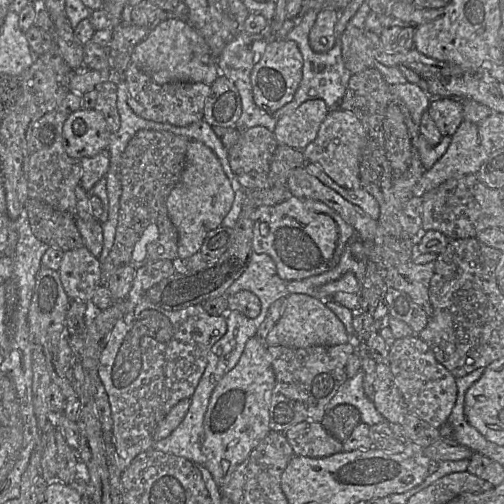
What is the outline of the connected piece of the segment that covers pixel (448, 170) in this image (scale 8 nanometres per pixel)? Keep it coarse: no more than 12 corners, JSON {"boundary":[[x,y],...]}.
{"boundary":[[463,120],[446,152],[415,185],[422,197],[476,174],[488,155],[477,124]]}

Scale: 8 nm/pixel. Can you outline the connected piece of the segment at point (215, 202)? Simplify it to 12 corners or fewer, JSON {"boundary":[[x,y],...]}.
{"boundary":[[190,141],[167,198],[178,258],[201,250],[235,191],[215,153]]}

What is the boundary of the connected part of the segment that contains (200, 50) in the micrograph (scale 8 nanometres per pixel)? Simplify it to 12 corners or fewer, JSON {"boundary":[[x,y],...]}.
{"boundary":[[184,18],[134,47],[131,63],[160,85],[212,85],[217,59]]}

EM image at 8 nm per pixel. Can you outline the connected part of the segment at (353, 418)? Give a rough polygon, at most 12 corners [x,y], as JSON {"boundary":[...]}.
{"boundary":[[355,406],[325,411],[321,424],[344,442],[361,422]]}

